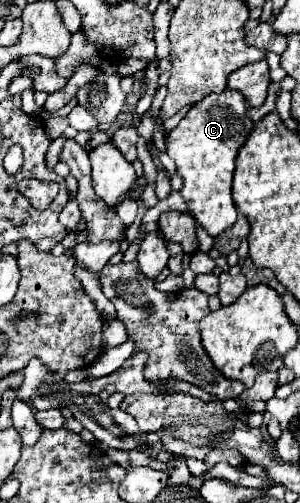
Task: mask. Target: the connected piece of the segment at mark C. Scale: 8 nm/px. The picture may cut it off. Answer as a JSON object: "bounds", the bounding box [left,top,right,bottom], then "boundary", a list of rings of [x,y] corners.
{"bounds":[165,88,253,238],"boundary":[[[225,88],[223,92],[211,92],[201,102],[193,104],[181,122],[165,136],[167,154],[173,158],[177,174],[183,178],[181,196],[193,218],[213,238],[237,220],[237,208],[231,198],[233,164],[237,148],[253,130],[253,122],[245,112],[245,98],[237,90]]]}

